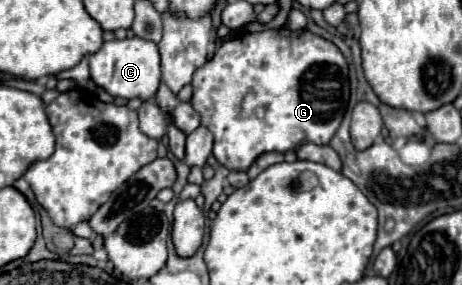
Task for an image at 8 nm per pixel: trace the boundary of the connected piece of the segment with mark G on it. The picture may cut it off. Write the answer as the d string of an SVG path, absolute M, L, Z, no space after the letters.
M266 30L226 40L212 60L194 72L192 106L214 134L214 156L228 170L248 170L264 152L296 150L302 142L328 144L348 106L348 64L340 50L308 30Z

